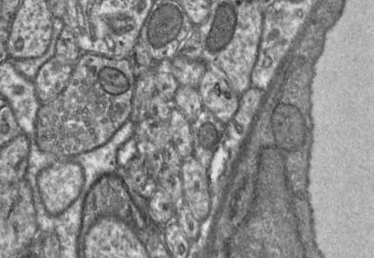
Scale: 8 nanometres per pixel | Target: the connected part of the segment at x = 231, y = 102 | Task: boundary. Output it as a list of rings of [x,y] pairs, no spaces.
[[[207,69],[197,86],[203,109],[211,111],[225,125],[231,120],[239,106],[240,95],[218,73]]]

